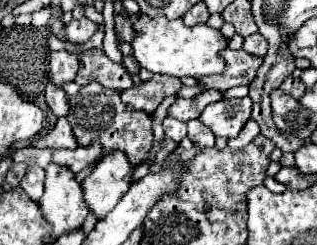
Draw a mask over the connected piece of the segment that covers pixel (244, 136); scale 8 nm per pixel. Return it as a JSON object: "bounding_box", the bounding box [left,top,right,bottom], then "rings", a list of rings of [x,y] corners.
{"bounding_box":[228,119,260,149],"rings":[[[250,119],[250,123],[246,123],[246,127],[242,127],[242,131],[238,133],[238,137],[234,137],[234,139],[228,141],[228,147],[230,147],[230,149],[242,149],[242,147],[246,147],[258,133],[260,133],[258,123],[254,123],[254,119]]]}

